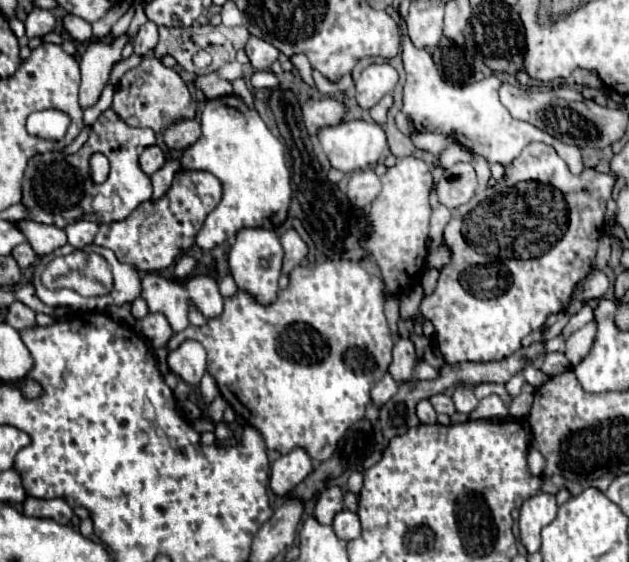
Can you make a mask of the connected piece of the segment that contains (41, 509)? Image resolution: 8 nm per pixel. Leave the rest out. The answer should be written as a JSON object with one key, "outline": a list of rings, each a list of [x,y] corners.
{"outline":[[[28,497],[24,501],[24,515],[28,517],[48,517],[58,523],[70,523],[72,507],[64,499],[36,499]]]}

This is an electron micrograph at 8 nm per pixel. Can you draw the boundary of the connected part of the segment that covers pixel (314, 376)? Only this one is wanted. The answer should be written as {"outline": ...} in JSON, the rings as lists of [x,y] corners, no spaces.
{"outline":[[[328,259],[328,261],[324,261],[324,263],[316,265],[316,267],[300,267],[298,265],[298,267],[294,267],[294,271],[290,271],[288,277],[290,277],[288,287],[278,291],[274,303],[262,305],[250,293],[238,289],[238,293],[234,297],[224,297],[222,315],[218,315],[214,319],[208,319],[206,325],[202,325],[202,327],[188,325],[184,331],[174,333],[170,337],[170,341],[168,341],[168,347],[174,349],[186,339],[194,339],[194,341],[202,343],[204,349],[206,349],[208,373],[212,373],[212,377],[216,379],[222,397],[228,401],[228,405],[234,409],[236,415],[240,415],[248,425],[252,425],[254,429],[260,431],[260,435],[264,437],[266,447],[274,449],[274,451],[280,451],[280,453],[290,453],[294,447],[304,447],[308,451],[308,455],[316,463],[322,463],[334,453],[334,449],[336,449],[338,441],[344,437],[346,429],[350,425],[354,425],[358,419],[364,417],[366,405],[370,403],[370,389],[378,379],[382,379],[382,375],[388,371],[388,365],[392,361],[394,339],[392,339],[392,333],[390,333],[388,323],[386,323],[386,315],[384,315],[384,283],[382,283],[380,277],[374,277],[374,275],[366,273],[356,261],[344,261],[344,259],[340,259],[340,261]]]}

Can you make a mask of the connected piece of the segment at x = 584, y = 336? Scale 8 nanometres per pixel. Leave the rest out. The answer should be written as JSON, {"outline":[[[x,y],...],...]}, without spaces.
{"outline":[[[590,321],[588,325],[584,325],[582,329],[578,329],[576,333],[572,333],[568,337],[564,353],[566,353],[566,357],[570,359],[572,365],[578,365],[590,353],[594,339],[596,339],[596,331],[598,331],[598,323]]]}

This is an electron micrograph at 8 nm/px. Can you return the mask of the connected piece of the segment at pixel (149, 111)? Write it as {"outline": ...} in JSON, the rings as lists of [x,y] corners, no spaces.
{"outline":[[[144,57],[138,67],[124,73],[124,77],[118,83],[118,89],[114,91],[112,109],[126,125],[150,127],[156,133],[162,133],[168,125],[172,125],[178,119],[192,119],[196,113],[196,105],[190,97],[184,79],[174,69],[164,67],[156,57]]]}

